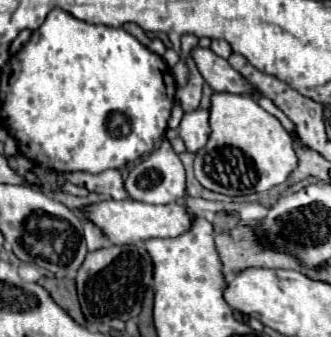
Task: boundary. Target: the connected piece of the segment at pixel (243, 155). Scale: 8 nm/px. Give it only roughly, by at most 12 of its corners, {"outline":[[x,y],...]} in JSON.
{"outline":[[213,93],[195,177],[231,197],[285,183],[291,135],[251,97]]}

